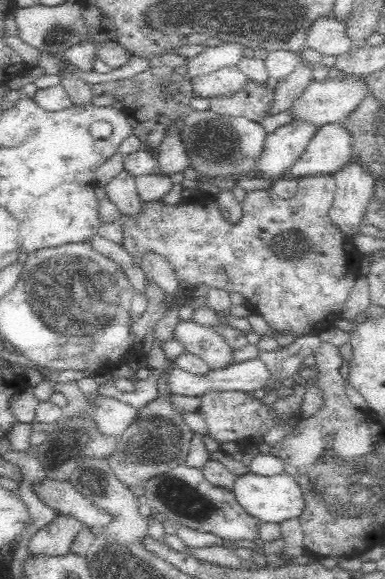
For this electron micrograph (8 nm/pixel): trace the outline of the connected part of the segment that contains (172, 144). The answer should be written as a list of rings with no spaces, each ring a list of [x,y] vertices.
[[[176,126],[176,135],[174,135],[174,131],[168,133],[168,136],[164,139],[164,142],[157,148],[156,154],[156,167],[158,167],[158,175],[162,176],[174,176],[174,174],[178,174],[178,172],[183,172],[186,168],[189,168],[188,157],[186,156],[186,151],[184,151],[184,145],[182,145],[180,138],[177,136],[177,128]]]

